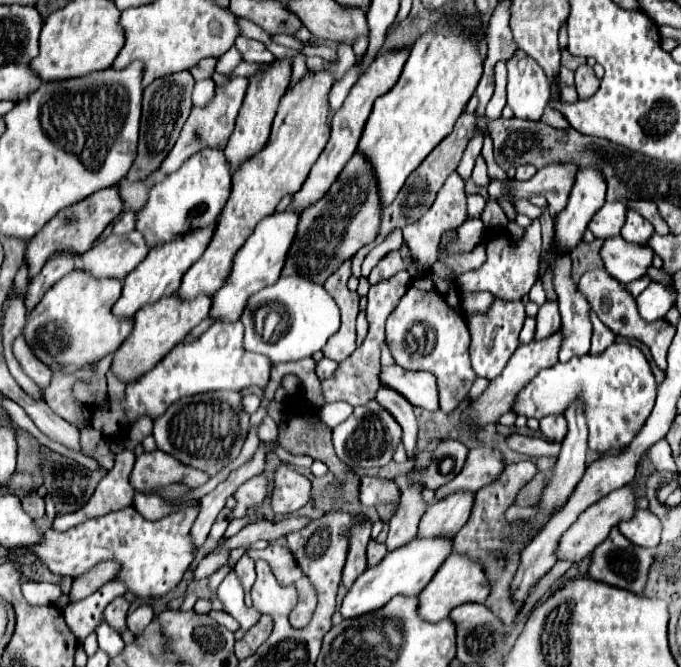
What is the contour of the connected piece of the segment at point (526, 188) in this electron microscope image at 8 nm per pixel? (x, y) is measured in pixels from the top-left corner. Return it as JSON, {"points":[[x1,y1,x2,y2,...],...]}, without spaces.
{"points":[[552,163,544,165,544,169,538,169,536,175,530,181,512,181,512,193,520,199,530,199,532,195,542,195,548,201,550,217,556,219,556,215,566,207,568,195,574,185,576,165,570,163]]}

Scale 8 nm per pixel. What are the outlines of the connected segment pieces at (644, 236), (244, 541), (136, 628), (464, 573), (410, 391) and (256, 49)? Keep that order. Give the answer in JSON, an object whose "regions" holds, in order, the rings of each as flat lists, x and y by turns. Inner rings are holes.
{"regions":[[[628,209,626,223,622,227,622,239,628,243,640,243,644,245,654,235,654,227,650,221,640,217,640,213]],[[290,517,290,519,284,519,284,521,278,521,278,523,270,523,270,521,256,521,256,523,248,523,240,529,238,535,234,535,232,539,228,539,226,543,218,545,214,551,218,549,226,549,226,551,232,551,232,549,248,549,254,541,258,539,266,539,266,541,274,541,282,535,288,535,290,531,298,531,302,527,306,527,310,523,310,519,306,517]],[[142,604,134,612,127,615,128,629,135,635,140,635,154,618,150,604]],[[452,553,444,565,438,569,436,577,426,585,426,589,418,595,420,599,420,615,430,621,442,621,448,617,448,613,464,603,484,603,486,597,490,595,490,583,486,579,486,573,482,569,480,563,474,563,472,559,460,555,460,553]],[[382,365,380,367,380,383,398,391,414,407,422,407,428,411,440,409,436,377,432,377,432,373,406,371,400,365]],[[238,37,236,49,240,51,242,61,248,61,248,63,268,63,268,61,272,61,272,53,260,41,254,41,254,39,248,39,248,37]]]}

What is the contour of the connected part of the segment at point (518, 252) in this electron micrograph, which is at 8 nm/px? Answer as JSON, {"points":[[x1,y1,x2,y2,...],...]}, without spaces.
{"points":[[538,219,526,229,526,235,522,241,510,239,504,231,490,231,488,239,486,239,486,255,488,255,486,263,476,271,460,275,456,279,458,289,462,293,466,293,466,291,488,291,494,297,504,299,504,301,520,301,520,297,526,295,538,279,540,247,542,247,542,239,540,239,540,221]]}

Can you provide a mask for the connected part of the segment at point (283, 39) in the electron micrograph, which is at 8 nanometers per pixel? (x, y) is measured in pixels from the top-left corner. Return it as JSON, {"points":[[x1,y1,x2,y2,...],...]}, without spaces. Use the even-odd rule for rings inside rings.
{"points":[[287,34,272,35,272,41,274,41,276,44,291,47,297,51,300,51,303,46,303,42,301,40,295,36,290,36]]}

